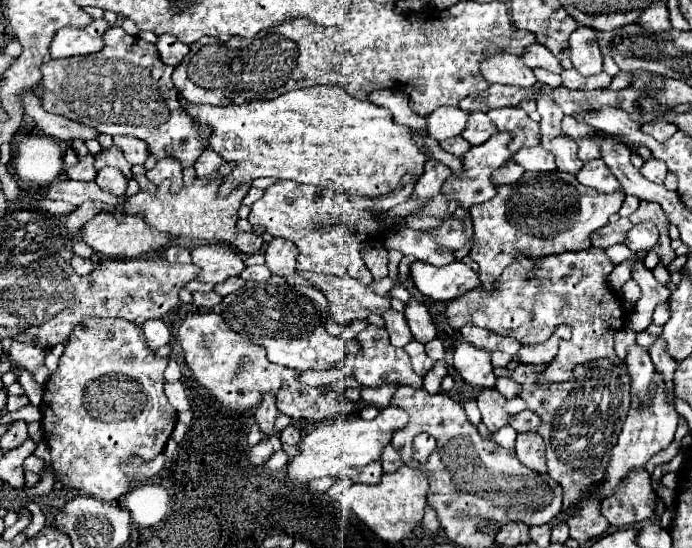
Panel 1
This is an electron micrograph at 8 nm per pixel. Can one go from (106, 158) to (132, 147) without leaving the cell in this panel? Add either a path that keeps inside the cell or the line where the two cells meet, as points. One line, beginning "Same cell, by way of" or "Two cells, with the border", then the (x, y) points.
Two cells, with the border (114, 145), (118, 146), (122, 150), (122, 153), (125, 155), (125, 158), (132, 165)

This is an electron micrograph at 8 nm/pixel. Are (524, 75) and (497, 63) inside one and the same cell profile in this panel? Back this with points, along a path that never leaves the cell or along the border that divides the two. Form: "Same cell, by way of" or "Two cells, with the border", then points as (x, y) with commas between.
Same cell, by way of (510, 66)

